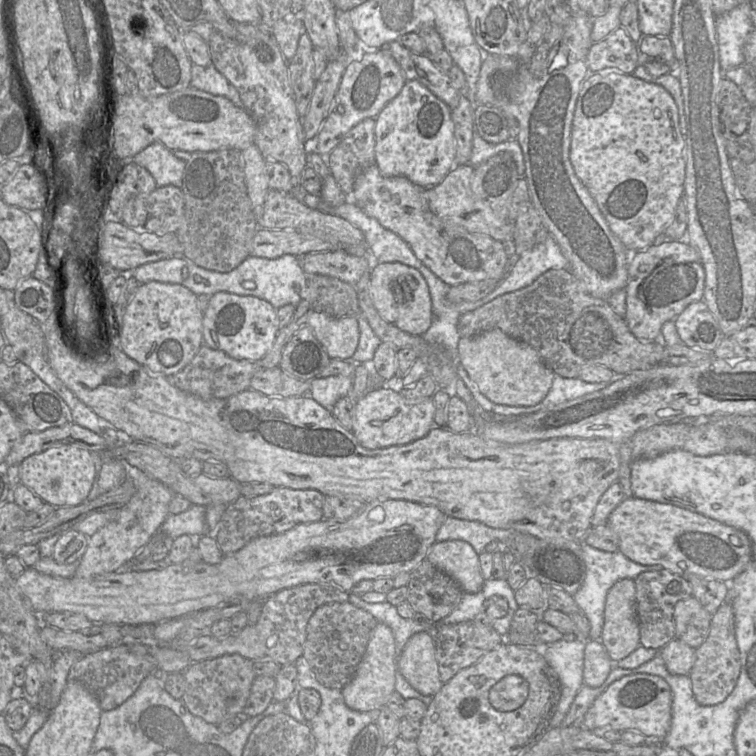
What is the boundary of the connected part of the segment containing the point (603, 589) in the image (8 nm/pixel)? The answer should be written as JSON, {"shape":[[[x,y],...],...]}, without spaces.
{"shape":[[[582,543],[582,551],[586,566],[585,580],[580,589],[573,595],[578,608],[584,613],[590,624],[589,639],[600,641],[604,625],[604,609],[606,596],[610,588],[619,580],[635,580],[643,572],[660,571],[663,568],[659,565],[644,566],[629,560],[620,551],[605,552]]]}

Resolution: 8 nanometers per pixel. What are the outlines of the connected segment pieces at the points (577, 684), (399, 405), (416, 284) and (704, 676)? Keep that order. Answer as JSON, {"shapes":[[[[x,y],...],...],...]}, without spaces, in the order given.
{"shapes":[[[[563,638],[541,649],[560,686],[560,698],[551,720],[551,727],[562,726],[577,693],[584,685],[584,650],[587,641],[589,640]]],[[[388,387],[370,389],[355,401],[352,433],[359,443],[374,450],[406,445],[426,436],[434,427],[435,405],[431,398],[409,401]]],[[[400,262],[374,263],[370,268],[370,295],[381,318],[408,334],[423,335],[432,324],[429,288],[415,268]]],[[[724,602],[712,615],[710,630],[704,643],[695,649],[695,662],[689,672],[696,701],[703,706],[724,702],[734,690],[741,670],[741,659],[735,636],[732,606]]]]}

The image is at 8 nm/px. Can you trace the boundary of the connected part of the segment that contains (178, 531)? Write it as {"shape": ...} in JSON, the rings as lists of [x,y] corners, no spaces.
{"shape":[[[192,505],[186,511],[172,515],[169,514],[160,527],[168,538],[175,539],[181,535],[200,537],[207,534],[205,522],[206,507]]]}

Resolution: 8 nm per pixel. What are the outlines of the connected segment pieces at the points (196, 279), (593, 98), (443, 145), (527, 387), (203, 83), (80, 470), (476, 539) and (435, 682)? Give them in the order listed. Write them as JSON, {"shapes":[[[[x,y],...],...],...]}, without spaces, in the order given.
{"shapes":[[[[290,254],[274,259],[249,256],[230,272],[218,272],[200,267],[185,256],[161,259],[118,271],[126,279],[135,278],[139,284],[151,281],[180,284],[195,295],[213,295],[219,291],[251,295],[269,302],[276,309],[287,304],[296,306],[302,299],[307,298],[307,274],[301,266],[301,259]]],[[[619,70],[590,73],[579,92],[572,123],[570,161],[609,228],[630,252],[645,250],[672,223],[684,194],[685,141],[678,107],[662,86]]],[[[417,80],[407,81],[399,94],[394,97],[375,118],[375,164],[379,168],[380,173],[385,177],[403,176],[409,179],[413,184],[429,188],[437,185],[448,174],[454,165],[456,154],[456,142],[454,137],[454,124],[451,119],[451,108],[438,97],[436,97],[427,87]]],[[[500,329],[461,337],[457,354],[460,364],[477,384],[480,392],[495,404],[534,406],[547,396],[555,377],[533,347],[509,337]]],[[[192,64],[190,86],[213,95],[220,95],[243,107],[239,91],[220,73],[213,64],[200,66]]],[[[62,445],[25,458],[19,465],[20,483],[55,508],[82,504],[92,489],[96,468],[90,451]]],[[[446,516],[436,534],[436,542],[462,540],[469,543],[480,555],[493,541],[506,541],[512,530],[491,528],[481,522]]],[[[427,631],[412,635],[397,659],[397,669],[419,693],[433,697],[444,685],[436,660],[436,645]]]]}

